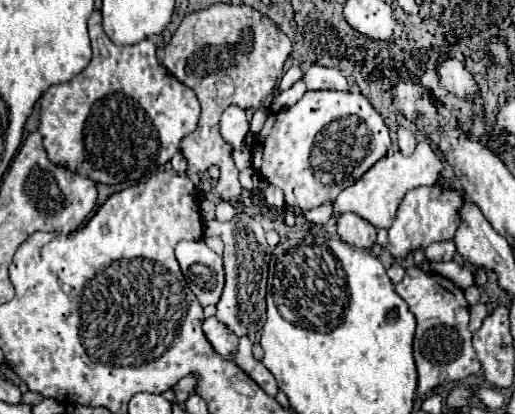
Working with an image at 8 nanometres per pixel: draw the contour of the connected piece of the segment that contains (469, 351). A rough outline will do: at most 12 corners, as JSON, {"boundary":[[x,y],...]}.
{"boundary":[[405,269],[417,317],[417,393],[481,369],[469,303],[451,279]]}

